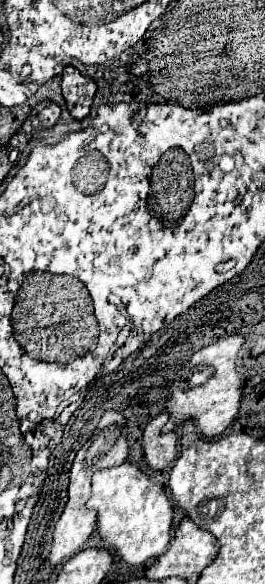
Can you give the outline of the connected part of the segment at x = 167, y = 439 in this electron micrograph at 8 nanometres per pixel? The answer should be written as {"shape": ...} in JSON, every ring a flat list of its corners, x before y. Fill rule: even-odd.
{"shape":[[168,414,152,418,142,432,142,450,148,468,162,470,176,458,176,434,162,434,162,426,168,422]]}

